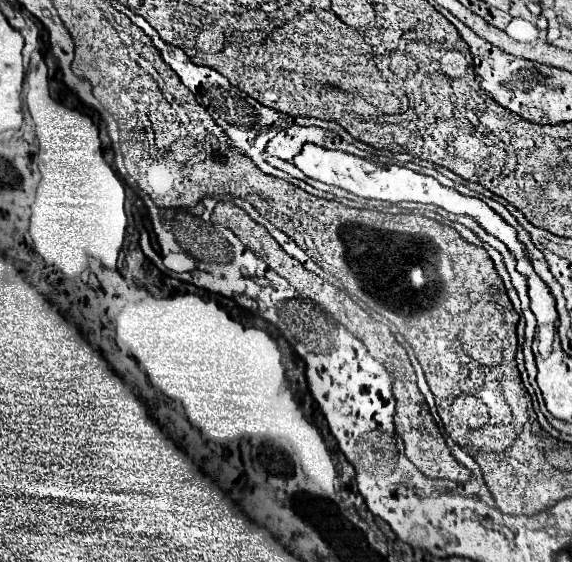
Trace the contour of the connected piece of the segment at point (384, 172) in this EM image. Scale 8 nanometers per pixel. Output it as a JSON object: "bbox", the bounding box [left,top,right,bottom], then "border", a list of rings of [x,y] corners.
{"bbox":[292,143,524,251],"border":[[[306,143],[302,153],[294,157],[292,161],[304,175],[308,175],[310,179],[322,181],[326,185],[336,185],[342,187],[358,197],[364,199],[380,199],[386,203],[402,203],[402,201],[414,201],[414,203],[424,203],[424,205],[436,205],[446,209],[448,213],[456,213],[456,215],[468,215],[474,217],[478,221],[478,225],[494,235],[496,239],[500,239],[510,251],[524,251],[524,245],[518,241],[516,237],[516,229],[510,227],[498,213],[494,213],[484,201],[476,199],[476,197],[464,197],[458,191],[440,185],[434,177],[426,177],[420,175],[412,169],[400,167],[400,165],[380,165],[374,163],[370,159],[360,159],[356,155],[344,153],[344,151],[330,151],[312,143]]]}

